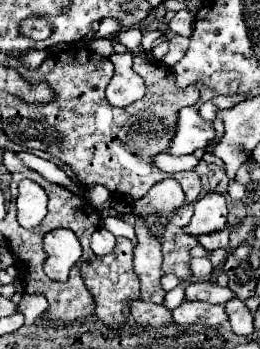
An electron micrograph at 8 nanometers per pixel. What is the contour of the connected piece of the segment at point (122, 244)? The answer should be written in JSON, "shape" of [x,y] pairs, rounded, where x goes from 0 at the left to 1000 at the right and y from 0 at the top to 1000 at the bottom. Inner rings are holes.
{"shape":[[[458,679],[435,725],[404,736],[358,736],[312,754],[312,794],[365,857],[365,903],[419,937],[458,937],[481,914],[481,891],[512,857],[535,857],[535,794],[512,777],[512,702],[504,691]],[[496,857],[496,862],[488,862]],[[488,862],[488,880],[481,880]]]}

